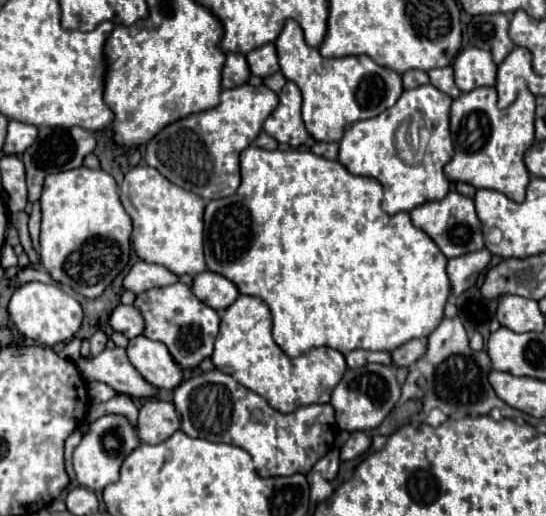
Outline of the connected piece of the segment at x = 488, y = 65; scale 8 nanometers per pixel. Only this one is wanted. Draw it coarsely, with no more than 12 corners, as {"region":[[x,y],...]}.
{"region":[[478,47],[454,59],[460,91],[496,83],[492,55]]}

